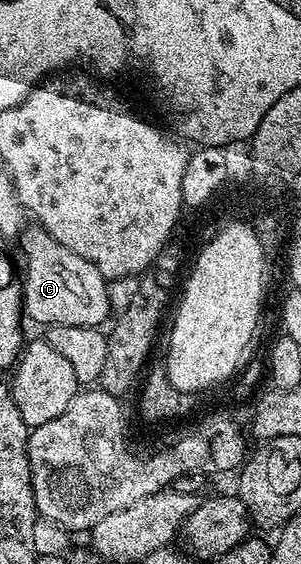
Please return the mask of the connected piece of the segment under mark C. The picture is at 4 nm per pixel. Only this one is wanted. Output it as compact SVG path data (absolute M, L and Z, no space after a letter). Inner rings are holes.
M38 223L24 228L17 238L23 248L21 261L21 284L23 287L23 311L40 327L64 325L65 327L99 327L113 310L107 294L108 278L93 267L87 259L81 259L69 247L57 243Z

